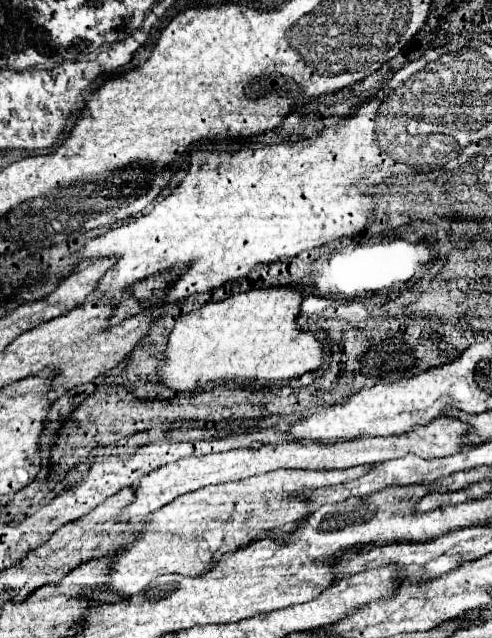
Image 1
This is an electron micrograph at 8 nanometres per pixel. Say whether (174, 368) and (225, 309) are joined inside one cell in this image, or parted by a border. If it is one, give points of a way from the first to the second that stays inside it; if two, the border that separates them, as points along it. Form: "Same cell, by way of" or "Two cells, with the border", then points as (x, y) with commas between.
Same cell, by way of (215, 335)

